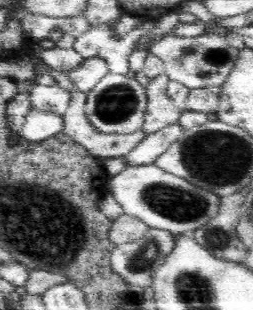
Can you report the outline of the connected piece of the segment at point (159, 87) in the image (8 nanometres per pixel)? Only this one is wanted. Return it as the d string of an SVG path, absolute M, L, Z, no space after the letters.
M163 72L152 78L145 88L147 91L147 112L145 112L145 120L141 126L145 136L175 124L180 119L182 110L171 102L166 93L170 81L168 74Z

